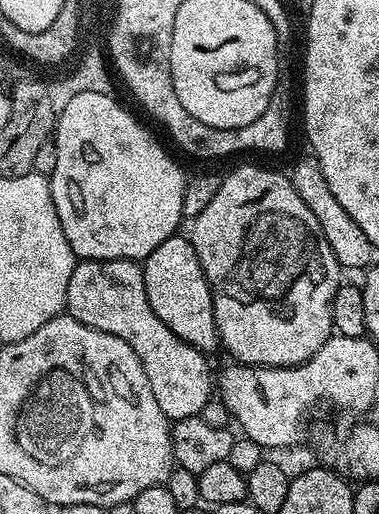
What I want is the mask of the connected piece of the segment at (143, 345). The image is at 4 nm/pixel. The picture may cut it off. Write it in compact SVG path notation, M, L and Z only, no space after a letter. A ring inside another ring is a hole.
M79 260L73 270L73 278L69 278L69 286L67 287L67 307L66 315L77 318L77 322L81 322L85 326L93 326L97 330L101 330L105 334L113 334L117 338L121 338L121 342L129 342L129 346L133 350L133 354L137 354L139 365L145 370L145 378L149 378L149 386L153 390L153 398L157 398L157 406L161 406L161 414L167 416L168 421L174 422L181 418L189 418L190 416L200 415L205 406L205 402L213 399L213 372L211 376L211 364L206 355L199 349L189 346L189 342L185 342L181 338L177 338L177 334L173 334L173 330L169 330L169 326L165 326L165 322L161 322L161 318L157 318L157 314L153 314L153 306L149 306L149 298L145 294L145 282L143 281L142 267L134 260Z

